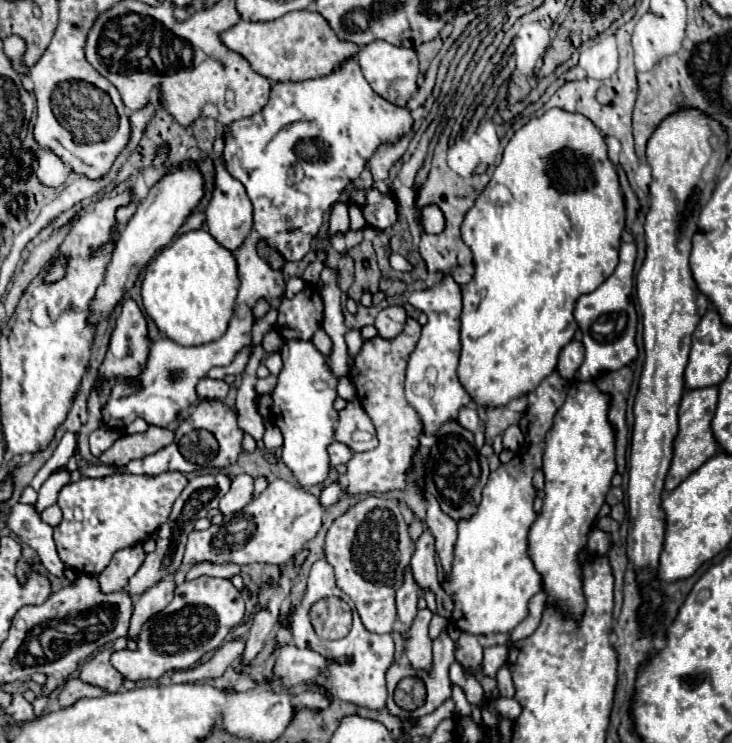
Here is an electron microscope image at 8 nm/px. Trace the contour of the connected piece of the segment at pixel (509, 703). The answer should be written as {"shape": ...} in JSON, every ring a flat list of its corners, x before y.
{"shape":[[504,696,496,698,494,708,502,718,508,718,508,720,516,720,520,716,520,712,522,712,522,706,514,698,504,698]]}

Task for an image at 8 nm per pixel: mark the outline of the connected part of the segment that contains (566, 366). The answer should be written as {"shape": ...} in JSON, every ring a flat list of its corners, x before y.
{"shape":[[572,340,568,346,564,346,564,350,560,352,560,358,558,358,558,374,564,378,564,380,572,380,580,368,584,360,584,346,576,340]]}

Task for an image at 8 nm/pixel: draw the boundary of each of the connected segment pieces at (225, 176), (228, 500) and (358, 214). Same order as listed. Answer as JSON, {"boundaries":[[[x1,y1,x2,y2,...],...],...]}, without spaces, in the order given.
{"boundaries":[[[216,134,216,138,214,138,214,190,212,190,210,202,204,210,204,214,206,214,204,226,220,246,224,246,228,250,236,250,252,228,252,204,248,200,248,194,246,194,242,182,228,174,228,170,224,166,222,150,224,150,224,134]],[[238,474,232,480,230,492,220,500,220,512,222,516,240,512,248,502,254,498,254,478,248,474]],[[350,200,350,228,352,230,360,230,366,226,366,220,364,220,364,214,360,210,360,206,356,206,352,200]]]}

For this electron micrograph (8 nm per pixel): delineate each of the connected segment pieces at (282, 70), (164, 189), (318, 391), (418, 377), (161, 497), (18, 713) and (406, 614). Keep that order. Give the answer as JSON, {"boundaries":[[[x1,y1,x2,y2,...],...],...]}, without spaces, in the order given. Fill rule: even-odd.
{"boundaries":[[[310,10,288,12,272,22,242,20,236,26,228,28,224,34,220,34,220,40,224,42,224,46,228,46,228,50,244,56,258,74,276,82,302,82,308,78,332,74,336,66,342,66,344,60,356,56,360,50,352,42,338,40,328,22,318,12]],[[196,168,188,170,174,170,168,176,164,176,156,186,150,188,148,196,140,202,136,214,130,218,130,222,120,230,110,264,104,274,104,282,98,286,94,300,90,302,90,316,88,324,100,326,100,322,108,320,114,306,124,298,124,294,134,286,140,270,148,264,148,260,162,250,166,244,172,242,178,228,184,224,188,214,196,208,200,198,204,196,204,178]],[[288,340,280,348,284,368,278,374,278,384,272,392,272,422,284,436,282,462,290,468,302,488,320,486,328,478,330,460,326,448,334,440,334,426,338,412,334,410,334,398,338,380,326,366,326,358,316,350,312,342]],[[446,274,438,284,426,290,414,290,408,302,422,310,428,316,428,322,422,326,420,340,410,354,406,368,406,400,416,410,424,434,435,435,438,428,454,420,462,406,470,404,470,396,462,388,456,376,456,366,460,358,460,312,462,296,460,286,450,274]],[[124,472,66,484,58,494,64,520,54,528,60,560,78,572,100,574,110,564,114,552,144,542,146,536,168,520,172,504,186,484,188,480,182,472,164,472,158,476,134,476]],[[12,694,12,702,2,708,4,714,8,714,14,722,18,724,24,724,24,722,30,722,34,718,34,712,32,712,32,704,22,696,22,694]],[[408,568,404,574,404,582,396,592,396,606,398,606,398,618,410,626,416,612,418,612,418,594,420,588,416,586,416,580,412,578,412,570]]]}

